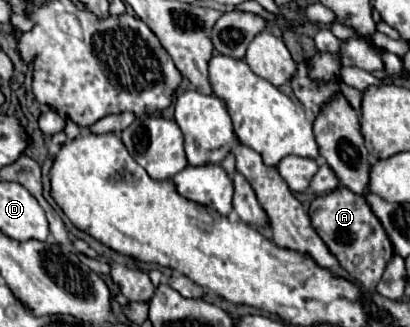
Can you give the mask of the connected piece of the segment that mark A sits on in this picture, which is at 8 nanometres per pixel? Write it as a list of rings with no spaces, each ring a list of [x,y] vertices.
[[[338,187],[326,195],[318,195],[308,209],[312,229],[326,243],[338,263],[358,281],[380,281],[386,265],[394,257],[394,247],[382,223],[362,195],[354,195],[346,187]]]

